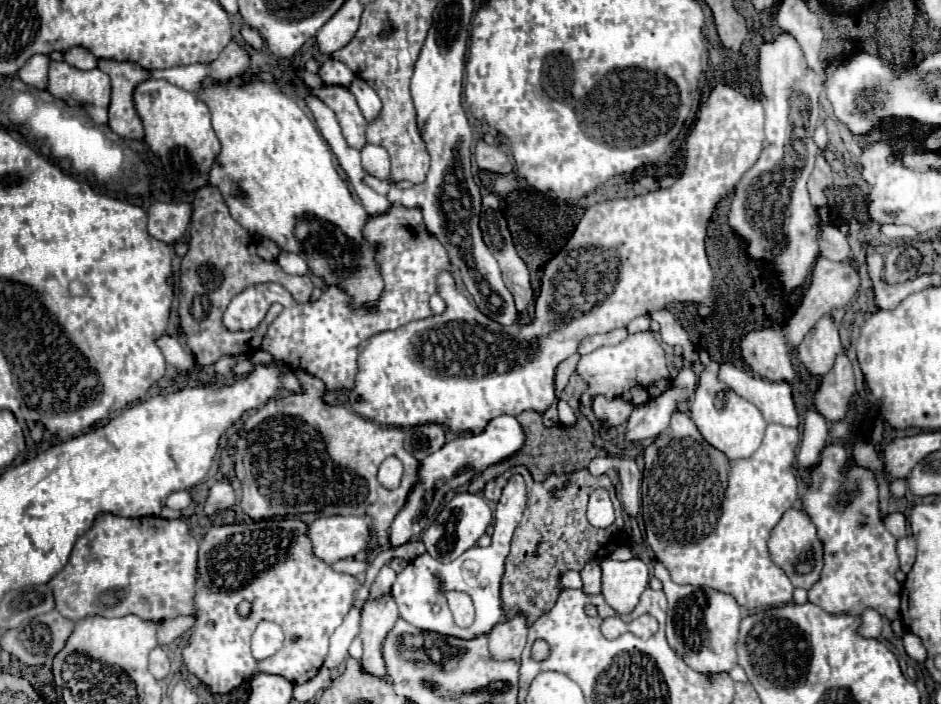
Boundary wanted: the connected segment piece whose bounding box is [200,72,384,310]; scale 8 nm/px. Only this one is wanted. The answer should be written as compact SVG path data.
M268 72L256 74L250 84L246 84L242 76L230 80L226 86L206 82L200 98L210 106L212 126L222 144L222 152L210 172L210 184L222 192L232 218L250 230L252 236L268 238L276 242L280 250L302 254L314 276L326 286L338 286L348 294L354 310L374 308L382 296L384 282L374 262L374 246L370 246L362 234L368 212L354 200L346 182L338 176L332 150L326 146L322 134L318 134L316 124L312 124L292 98L282 94L274 76Z

